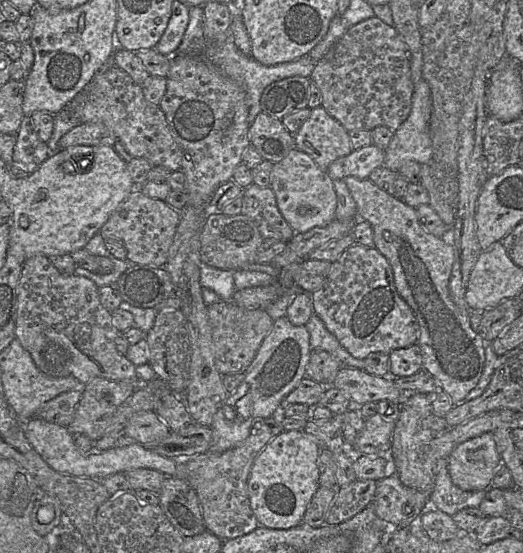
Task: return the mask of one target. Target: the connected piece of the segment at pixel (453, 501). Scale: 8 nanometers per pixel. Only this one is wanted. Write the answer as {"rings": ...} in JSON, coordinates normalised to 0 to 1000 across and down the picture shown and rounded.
{"rings":[[[857,830],[836,834],[834,843],[834,872],[830,884],[820,899],[820,915],[839,920],[853,929],[866,933],[889,919],[916,919],[922,904],[929,897],[931,886],[887,888],[874,881],[859,859]]]}

